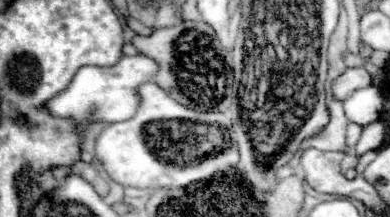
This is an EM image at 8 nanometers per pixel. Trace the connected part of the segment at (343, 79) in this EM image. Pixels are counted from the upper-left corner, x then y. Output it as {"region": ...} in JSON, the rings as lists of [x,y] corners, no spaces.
{"region":[[[345,69],[345,73],[341,73],[337,79],[333,79],[331,83],[331,91],[333,91],[333,99],[343,101],[347,99],[353,91],[361,89],[361,87],[369,87],[371,85],[371,75],[365,69]]]}

